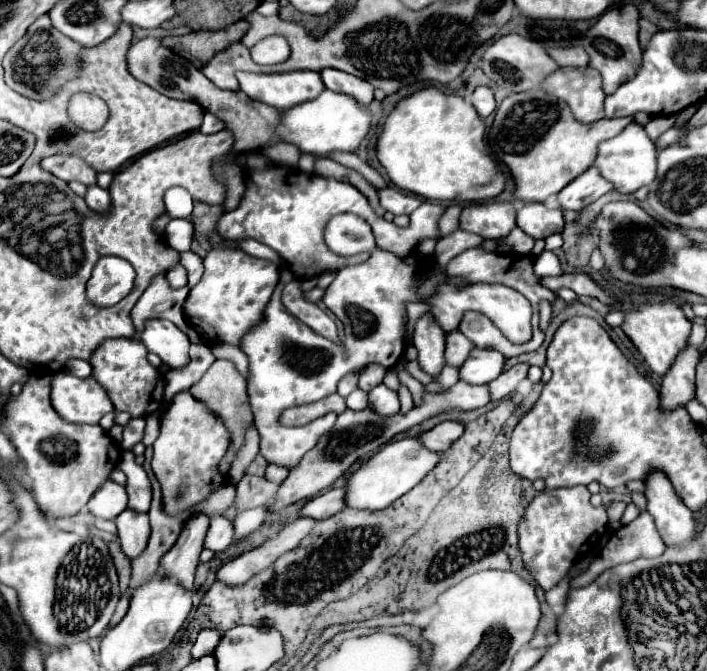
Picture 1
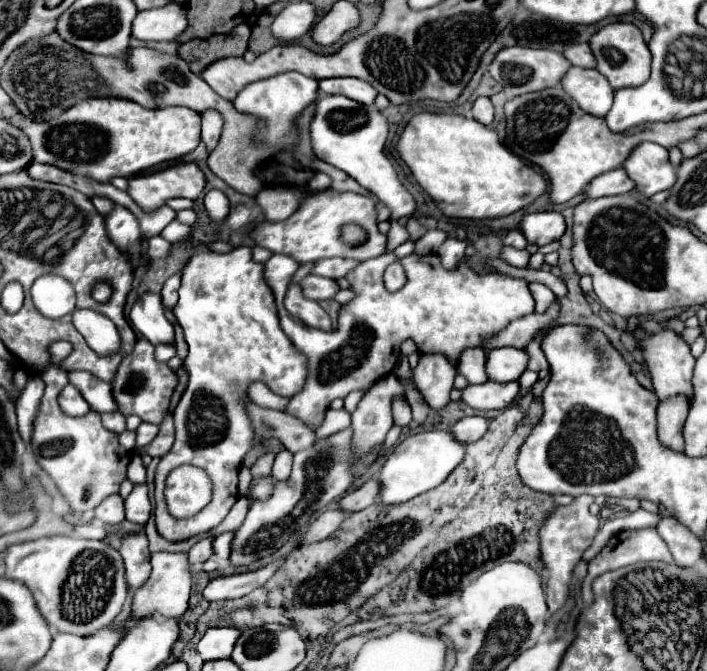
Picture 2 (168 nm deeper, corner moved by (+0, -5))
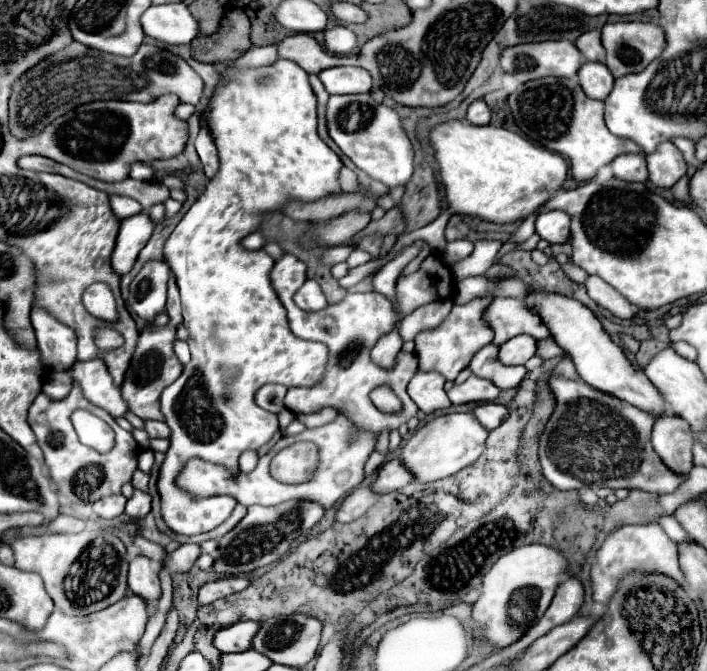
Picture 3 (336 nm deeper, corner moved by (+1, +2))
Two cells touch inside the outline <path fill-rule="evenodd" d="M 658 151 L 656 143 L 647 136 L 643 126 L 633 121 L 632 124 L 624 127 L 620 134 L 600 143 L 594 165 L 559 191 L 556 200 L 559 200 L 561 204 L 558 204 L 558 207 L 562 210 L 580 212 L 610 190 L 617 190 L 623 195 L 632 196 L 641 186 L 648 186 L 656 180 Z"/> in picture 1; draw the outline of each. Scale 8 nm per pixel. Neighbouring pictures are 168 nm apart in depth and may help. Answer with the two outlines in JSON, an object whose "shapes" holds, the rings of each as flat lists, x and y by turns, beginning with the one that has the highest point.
{"shapes":[[[633,121,624,127,620,134,600,143,594,165,601,175,614,185,614,190,632,196,641,186,648,186,656,180,658,151,656,143,647,136,643,126]],[[595,165,587,169,586,172,577,176,575,181,569,183,563,190,559,191,556,200,559,200,561,204,558,204,560,209,579,211,583,210,586,206,590,206,592,202,597,201,599,198,602,198,603,195,607,194,610,190,614,190,614,185,609,182,605,177,603,177]]]}

